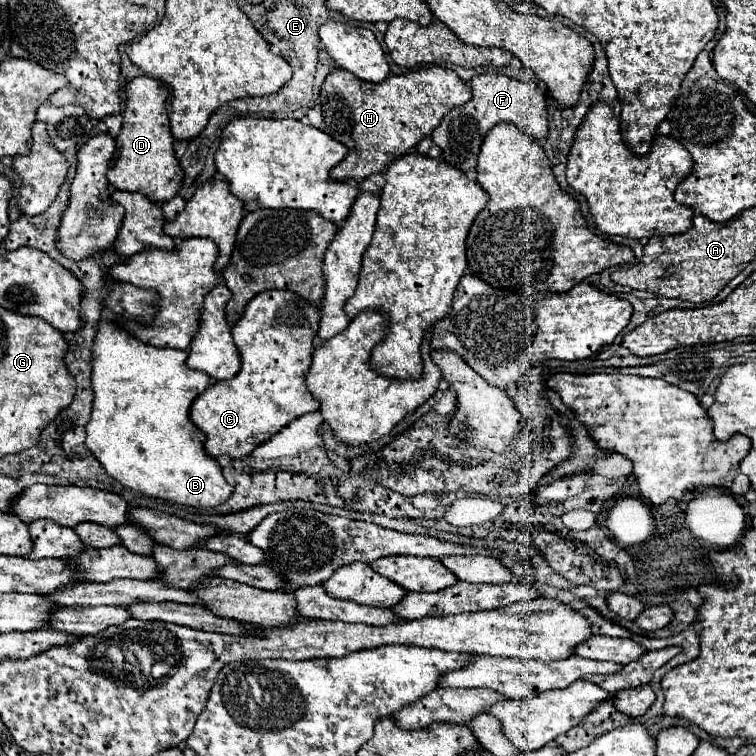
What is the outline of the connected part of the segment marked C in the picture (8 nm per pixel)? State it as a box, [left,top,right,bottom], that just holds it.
[191,290,319,458]

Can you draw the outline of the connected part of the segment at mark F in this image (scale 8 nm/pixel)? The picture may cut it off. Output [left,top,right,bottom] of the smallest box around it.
[433,74,549,172]

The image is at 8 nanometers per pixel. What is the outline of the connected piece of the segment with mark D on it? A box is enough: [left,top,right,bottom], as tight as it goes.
[107,76,183,202]

